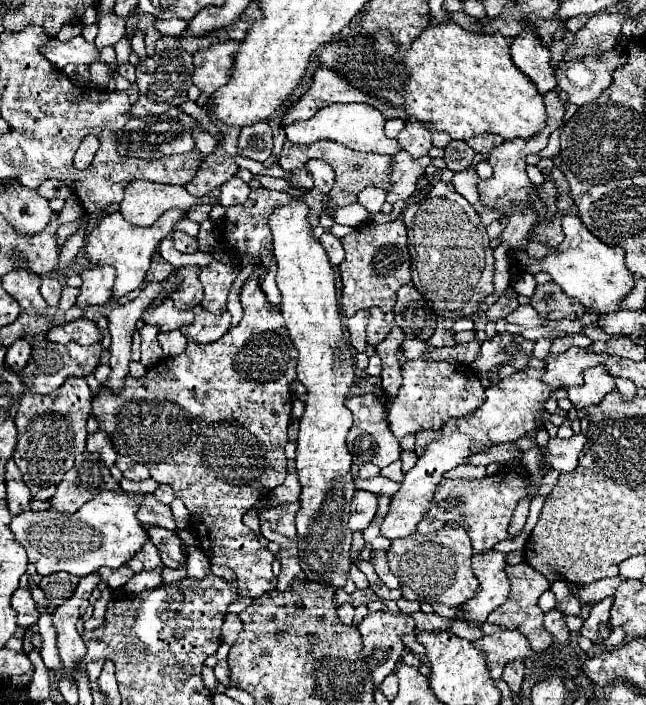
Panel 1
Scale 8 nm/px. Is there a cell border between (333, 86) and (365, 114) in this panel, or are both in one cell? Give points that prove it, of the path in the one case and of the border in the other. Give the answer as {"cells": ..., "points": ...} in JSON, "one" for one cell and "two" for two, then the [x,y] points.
{"cells":"two","points":[[285,127],[294,124],[294,122],[309,120],[320,108],[333,103],[371,104],[382,112],[387,121]]}

